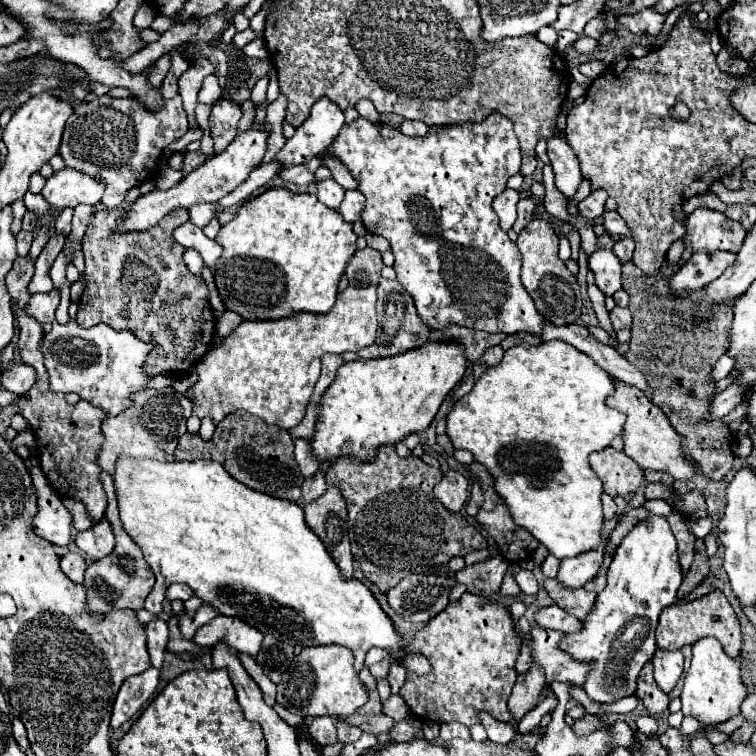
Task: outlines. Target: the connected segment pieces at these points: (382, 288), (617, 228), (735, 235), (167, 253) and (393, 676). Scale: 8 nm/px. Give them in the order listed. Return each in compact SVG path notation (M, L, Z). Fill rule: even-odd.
M380 279L378 283L378 303L376 303L376 313L378 313L378 335L374 345L364 347L358 357L360 359L378 359L378 357L392 357L398 353L406 353L410 349L418 349L428 343L430 329L424 321L418 319L416 307L412 303L412 297L400 287L398 281L390 279Z
M605 211L601 217L602 224L607 232L612 234L621 234L623 236L632 238L630 229L627 229L626 222L614 211Z
M696 209L685 220L686 247L696 251L730 251L738 253L742 249L746 231L738 223L726 219L724 213L712 209ZM696 234L696 241L690 239Z
M94 205L94 215L88 223L88 229L84 233L82 249L86 259L86 289L78 301L78 325L88 329L98 323L106 323L114 327L116 331L130 331L144 343L152 343L154 349L148 353L144 361L144 373L148 377L156 377L162 373L168 373L174 379L186 377L196 363L210 351L214 343L214 311L210 305L210 291L206 283L188 271L188 267L182 261L184 249L172 239L172 231L188 221L186 209L176 209L170 215L166 215L156 227L140 233L128 233L128 235L116 235L112 233L112 227L118 223L120 215L124 211L118 209L106 209L104 205Z
M392 663L386 679L388 679L388 683L390 683L390 691L392 691L392 693L398 693L400 687L404 685L404 681L406 681L406 669L404 669L400 663Z

